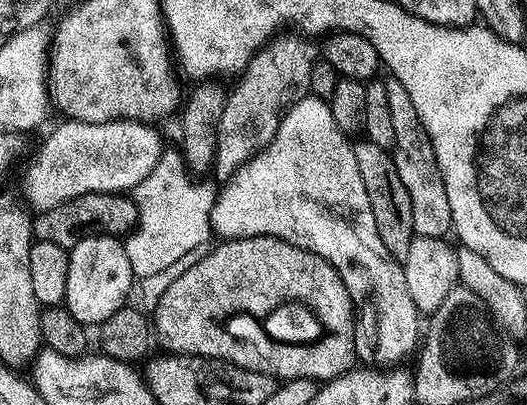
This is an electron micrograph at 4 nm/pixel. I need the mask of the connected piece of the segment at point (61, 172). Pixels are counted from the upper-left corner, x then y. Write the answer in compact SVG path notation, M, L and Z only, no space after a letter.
M60 120L45 136L24 176L27 203L39 212L58 208L58 204L66 204L66 200L83 194L132 192L150 175L166 151L166 144L156 129L147 122L127 120L102 124Z

